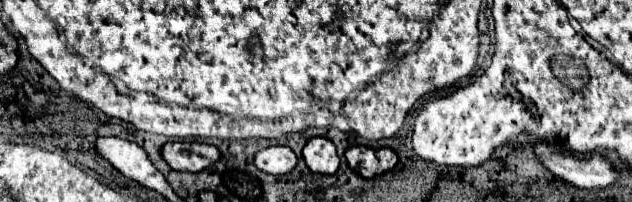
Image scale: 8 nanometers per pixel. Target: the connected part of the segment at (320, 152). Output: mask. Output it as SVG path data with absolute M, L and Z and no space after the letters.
M311 138L303 148L305 164L317 174L335 174L339 170L339 156L329 138Z

